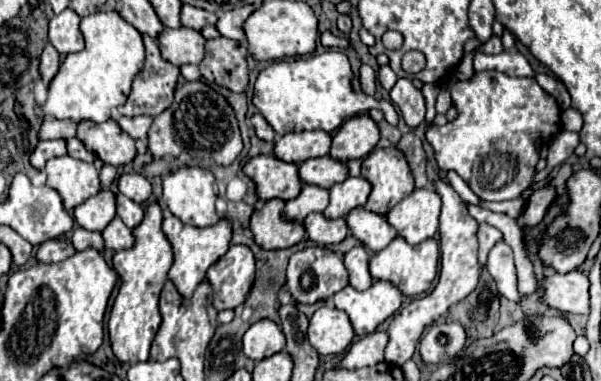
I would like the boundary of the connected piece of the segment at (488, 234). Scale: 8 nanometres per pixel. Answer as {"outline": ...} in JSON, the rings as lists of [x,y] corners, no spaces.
{"outline":[[[479,224],[479,232],[477,232],[477,238],[479,238],[479,262],[485,264],[487,262],[487,252],[489,248],[499,242],[503,238],[503,234],[495,228],[495,226],[489,226],[489,224]]]}

